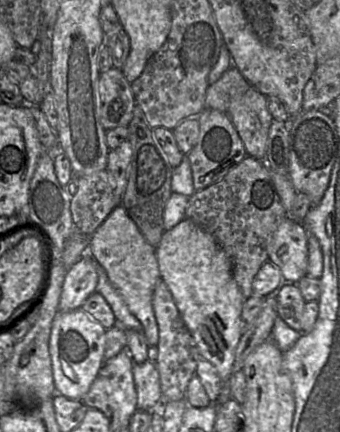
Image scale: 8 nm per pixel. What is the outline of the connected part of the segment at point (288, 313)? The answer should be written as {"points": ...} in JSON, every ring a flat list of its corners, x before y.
{"points":[[283,283,276,293,278,316,292,329,303,333,303,314,306,304,296,284]]}

